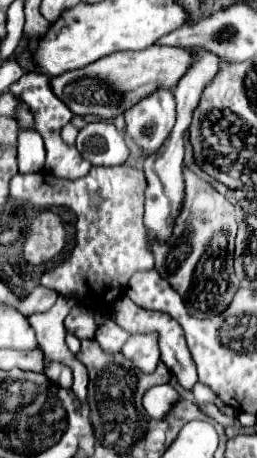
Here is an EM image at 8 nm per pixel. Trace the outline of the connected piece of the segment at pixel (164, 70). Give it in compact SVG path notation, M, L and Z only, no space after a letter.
M151 46L149 50L115 52L101 62L93 62L81 70L71 70L51 80L53 92L69 106L73 114L93 114L99 118L117 118L121 112L133 108L139 100L151 96L155 90L175 90L177 82L187 74L195 54L183 46Z

